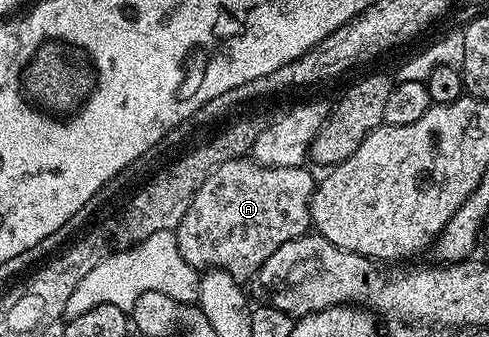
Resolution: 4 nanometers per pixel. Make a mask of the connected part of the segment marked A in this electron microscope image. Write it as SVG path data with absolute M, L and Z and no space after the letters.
M246 157L216 167L178 224L176 234L184 261L199 271L223 269L235 279L253 278L276 247L284 247L311 228L310 200L316 177L307 169L264 166Z

